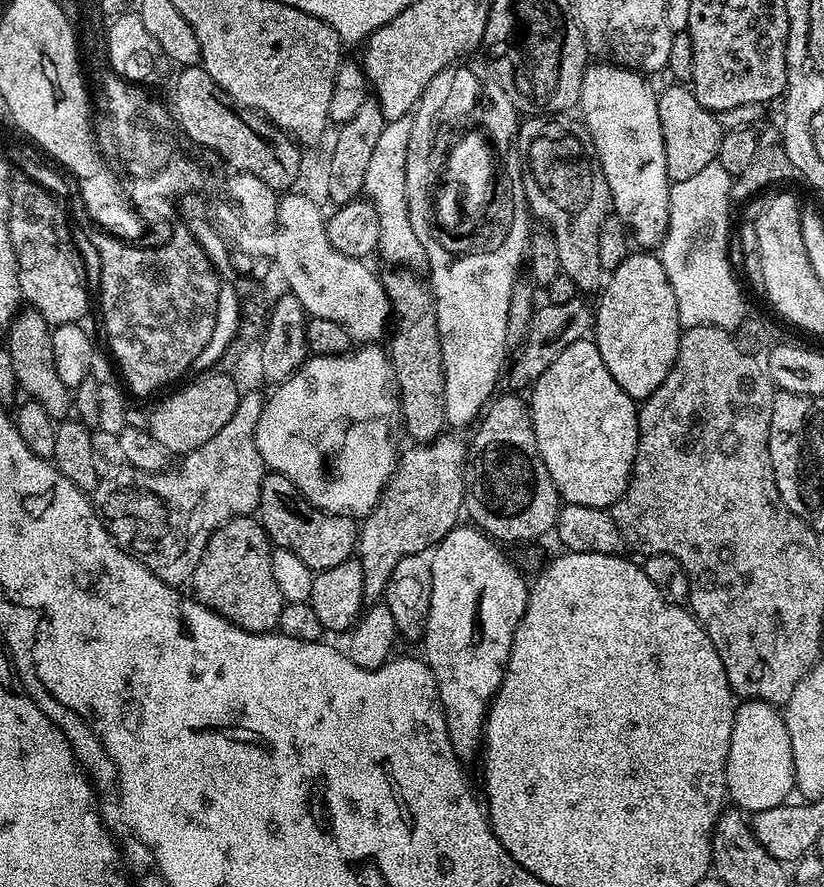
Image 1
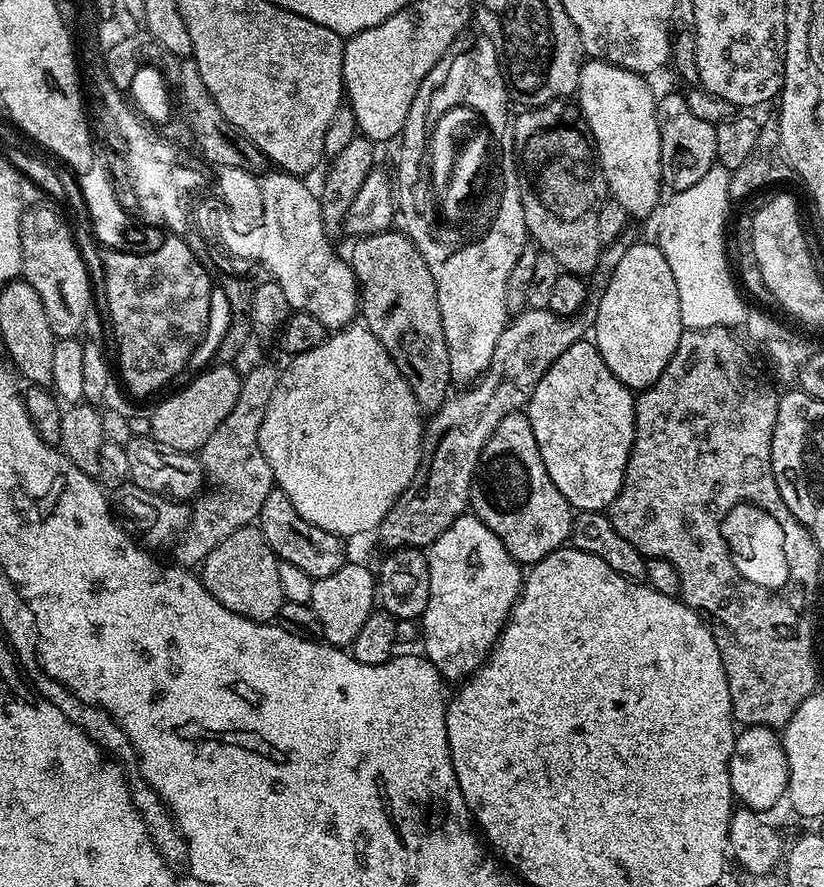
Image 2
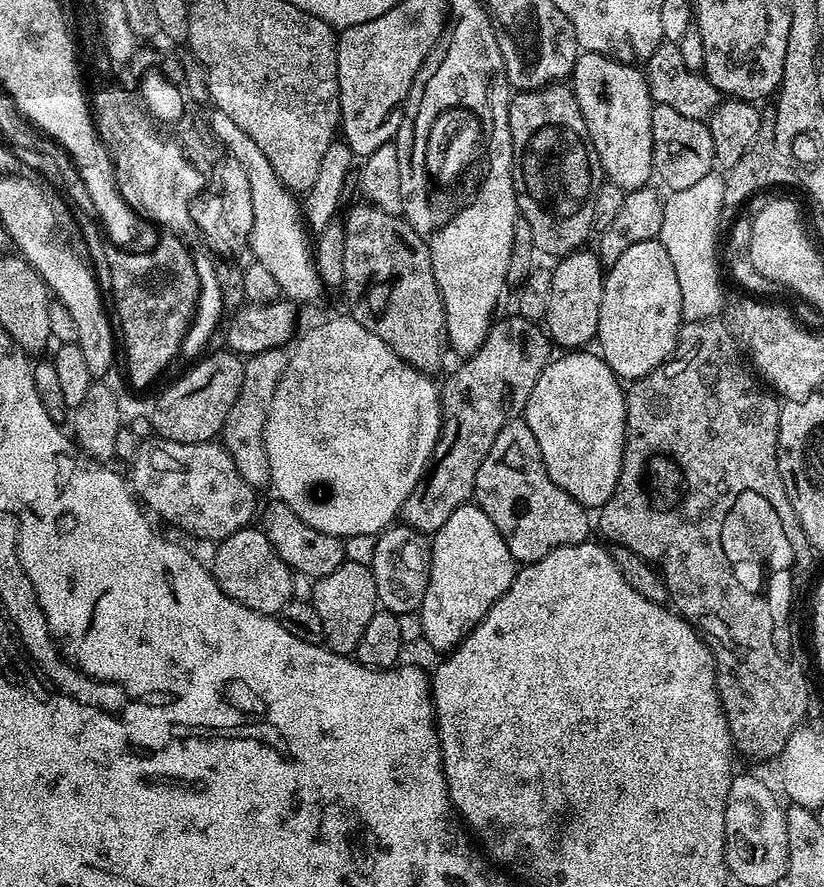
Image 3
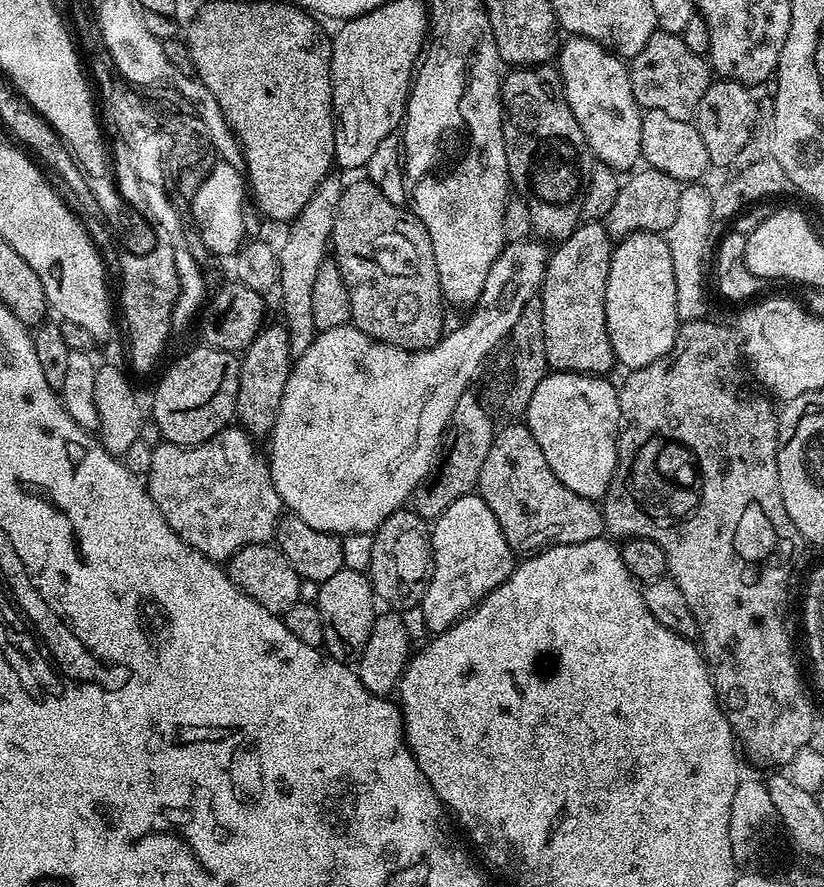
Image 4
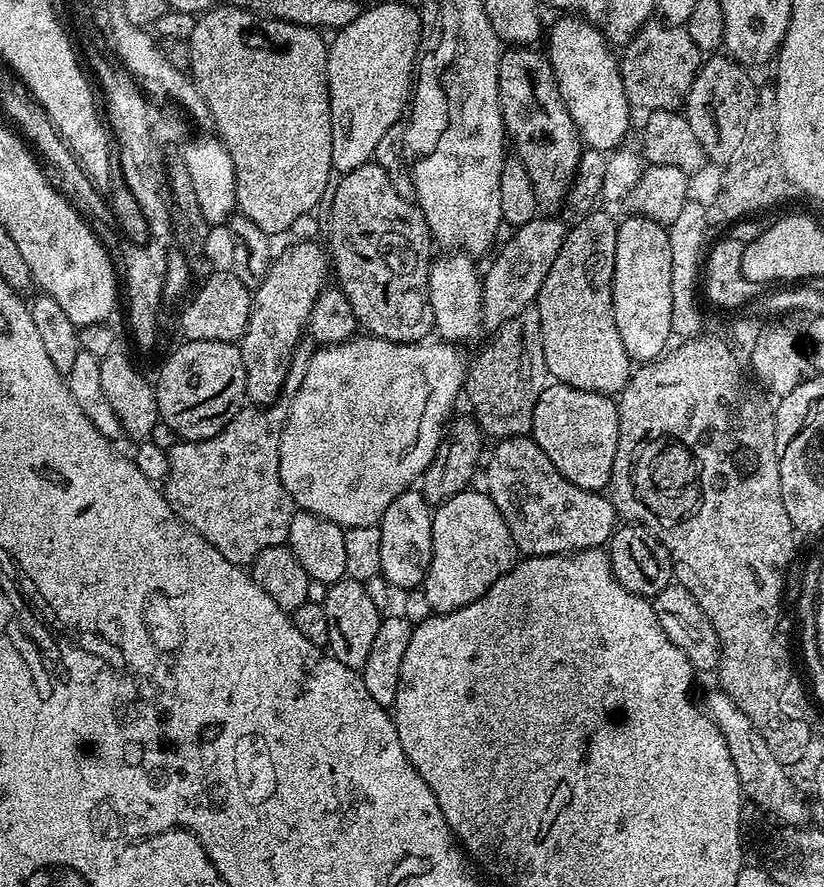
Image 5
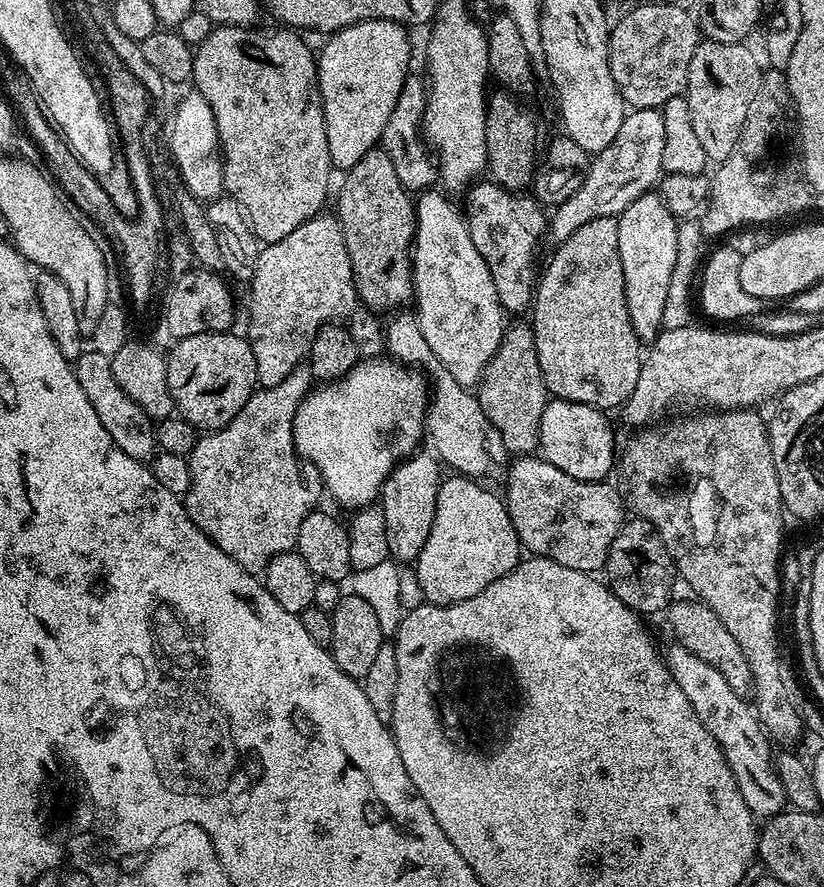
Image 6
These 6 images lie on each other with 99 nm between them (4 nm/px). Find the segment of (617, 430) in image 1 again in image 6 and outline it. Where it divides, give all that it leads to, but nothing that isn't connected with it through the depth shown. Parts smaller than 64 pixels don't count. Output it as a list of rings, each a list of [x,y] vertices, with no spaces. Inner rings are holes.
[[[549,399],[547,406],[542,410],[540,423],[539,451],[543,459],[558,466],[562,474],[570,474],[570,478],[603,481],[607,477],[604,475],[611,468],[613,471],[614,461],[618,456],[616,440],[612,437],[612,424],[604,416],[607,415],[601,409],[586,406],[582,402]]]

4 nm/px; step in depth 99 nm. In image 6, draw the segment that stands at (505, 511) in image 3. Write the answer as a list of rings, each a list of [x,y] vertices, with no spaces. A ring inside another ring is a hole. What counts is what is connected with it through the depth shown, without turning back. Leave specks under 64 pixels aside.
[[[534,454],[517,455],[511,461],[509,478],[510,496],[506,498],[508,513],[514,522],[514,530],[521,545],[531,555],[545,556],[562,566],[570,566],[570,570],[582,570],[593,574],[599,573],[599,568],[601,571],[607,565],[610,546],[618,530],[626,522],[626,505],[617,489],[615,492],[608,482],[570,478],[570,474],[562,474],[562,470],[558,470],[558,466],[554,466],[549,460]]]

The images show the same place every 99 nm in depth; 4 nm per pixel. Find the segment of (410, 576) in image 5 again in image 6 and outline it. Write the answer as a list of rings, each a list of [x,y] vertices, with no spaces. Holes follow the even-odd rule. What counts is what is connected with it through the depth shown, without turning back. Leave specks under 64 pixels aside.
[[[417,450],[408,459],[401,460],[386,478],[378,497],[378,508],[384,516],[388,555],[393,561],[414,562],[420,557],[422,546],[426,546],[430,526],[434,526],[434,510],[442,479],[440,468],[441,461],[431,451]]]

